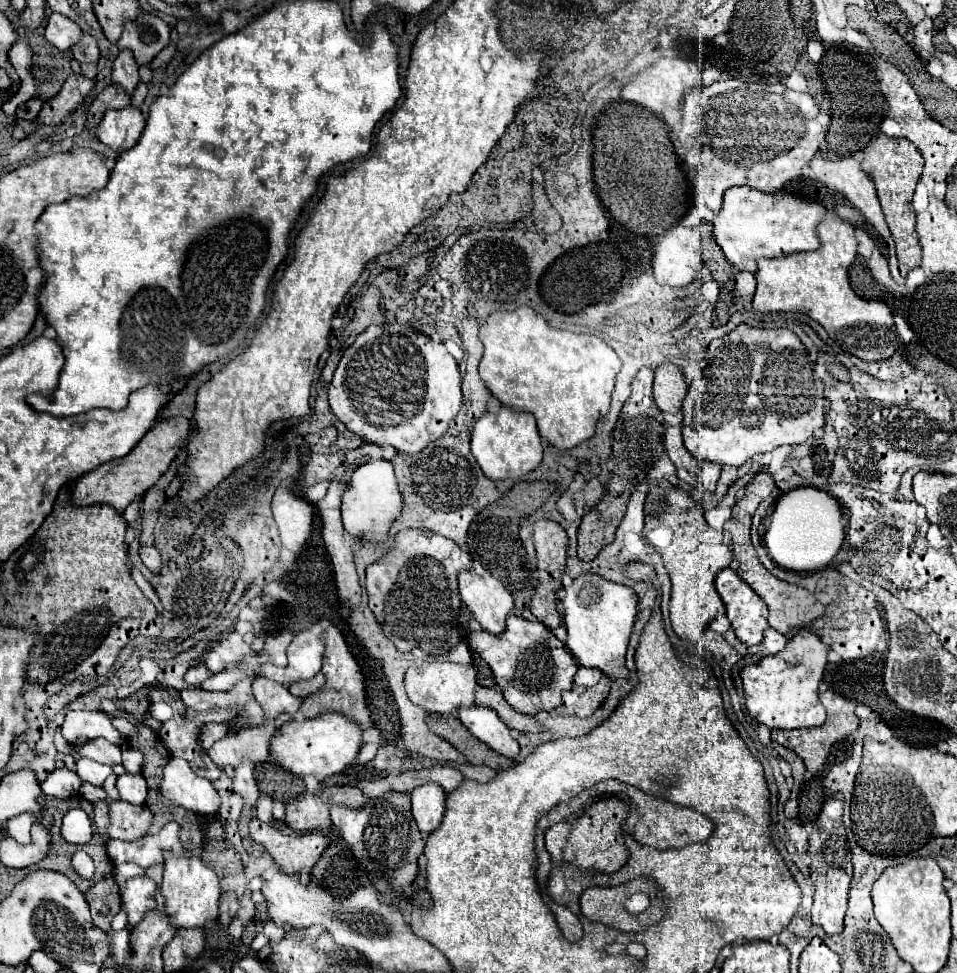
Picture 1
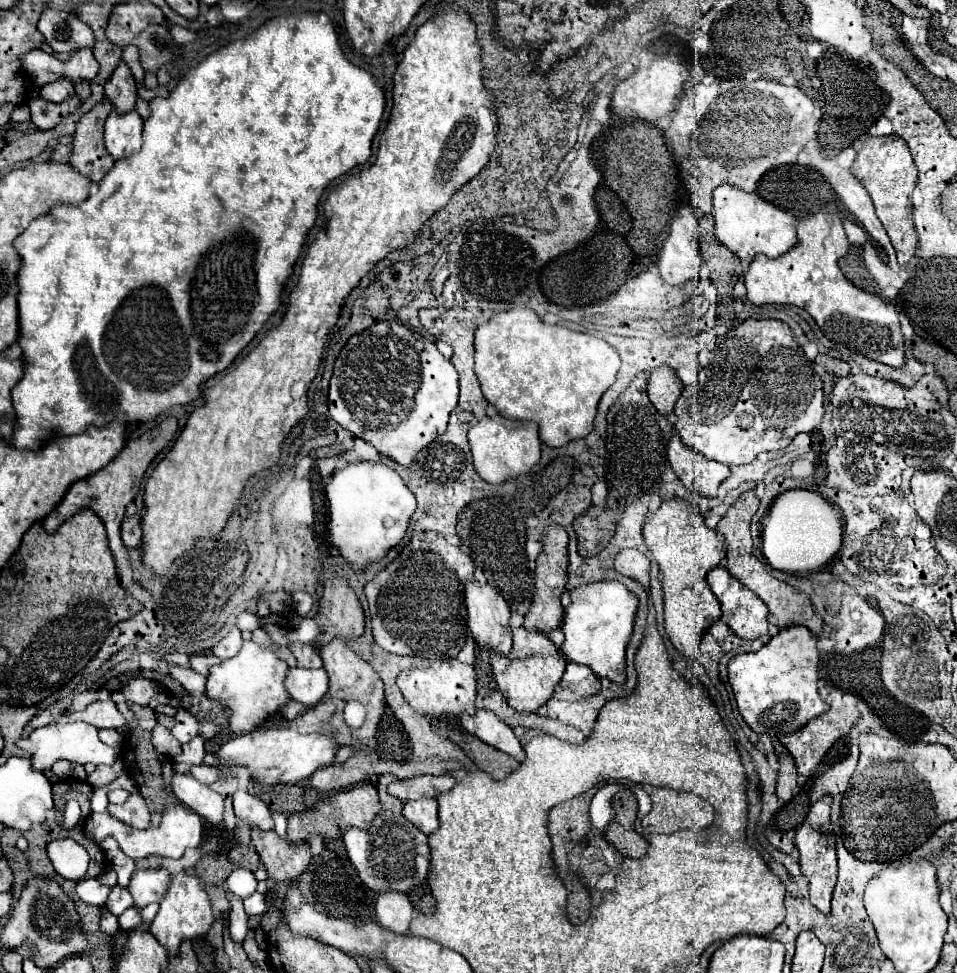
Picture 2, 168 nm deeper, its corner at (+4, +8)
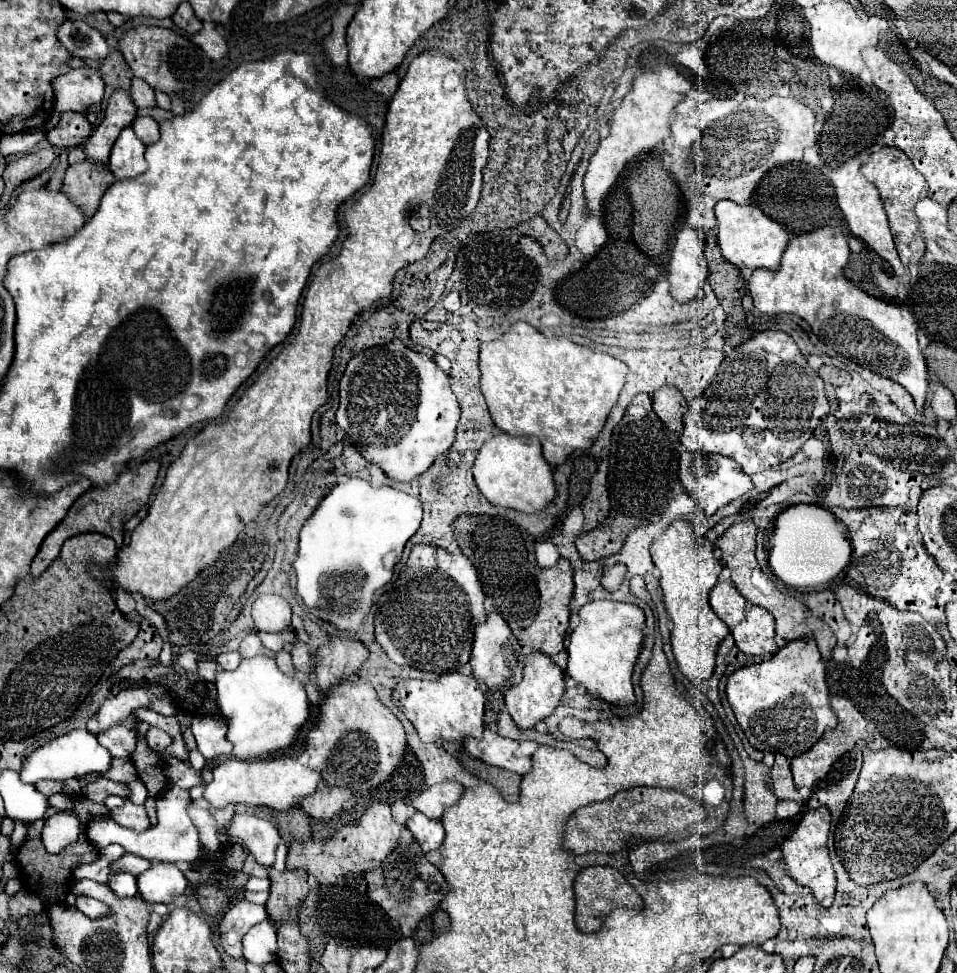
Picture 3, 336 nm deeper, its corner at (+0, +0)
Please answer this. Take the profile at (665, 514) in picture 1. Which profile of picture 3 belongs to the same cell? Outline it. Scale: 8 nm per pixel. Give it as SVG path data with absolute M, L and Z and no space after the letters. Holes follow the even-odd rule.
M678 519L670 523L670 527L662 533L662 539L656 539L652 543L652 559L654 565L660 569L664 605L670 621L674 623L670 641L678 669L692 683L706 681L714 671L716 649L720 641L728 635L728 625L718 615L714 615L708 603L708 593L716 585L716 579L722 571L722 561L714 557L712 545L702 545L698 541L688 519Z

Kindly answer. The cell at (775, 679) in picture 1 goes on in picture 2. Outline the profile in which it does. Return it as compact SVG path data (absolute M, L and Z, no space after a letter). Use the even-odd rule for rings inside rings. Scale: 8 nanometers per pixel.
M788 627L778 631L758 653L744 653L736 655L728 663L728 681L734 691L734 699L738 705L740 715L748 723L754 733L768 733L768 735L788 735L802 729L810 719L828 711L828 705L820 699L816 683L818 683L818 649L816 637L806 627Z

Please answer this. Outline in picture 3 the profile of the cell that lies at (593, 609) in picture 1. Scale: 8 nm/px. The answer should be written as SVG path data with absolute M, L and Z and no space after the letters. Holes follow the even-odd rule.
M590 601L580 607L578 617L578 627L568 635L566 673L608 703L632 705L632 669L644 639L644 611L632 603Z

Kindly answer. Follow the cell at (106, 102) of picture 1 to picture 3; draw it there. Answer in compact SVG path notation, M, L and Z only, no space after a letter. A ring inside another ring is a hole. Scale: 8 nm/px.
M84 159L66 169L66 179L62 191L82 207L86 217L92 217L98 209L98 203L106 189L114 183L114 175L108 167Z

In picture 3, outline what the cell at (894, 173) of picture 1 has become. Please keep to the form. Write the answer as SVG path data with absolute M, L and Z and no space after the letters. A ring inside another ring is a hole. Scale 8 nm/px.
M888 145L870 155L868 163L862 165L862 175L870 183L874 183L876 189L880 191L880 199L884 203L884 209L888 215L888 225L894 235L894 243L896 243L896 249L898 249L902 263L904 265L918 263L918 257L924 255L924 239L918 229L914 205L920 197L926 197L926 193L928 193L926 181L922 185L922 175L914 169L912 161L904 155L904 151L900 151L896 147L888 147Z

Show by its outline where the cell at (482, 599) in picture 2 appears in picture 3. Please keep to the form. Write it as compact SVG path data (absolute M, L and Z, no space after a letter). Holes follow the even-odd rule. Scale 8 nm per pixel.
M490 611L486 615L486 621L478 623L474 629L474 647L470 655L472 675L486 683L490 689L508 687L512 683L518 683L522 679L522 667L524 667L524 655L520 641L512 635L508 623L498 611Z

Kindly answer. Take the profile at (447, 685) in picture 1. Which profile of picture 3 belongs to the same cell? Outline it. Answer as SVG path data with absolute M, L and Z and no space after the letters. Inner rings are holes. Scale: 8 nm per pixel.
M448 673L438 677L436 681L422 679L406 679L394 689L394 703L402 709L402 713L412 721L420 739L424 743L440 741L440 739L462 739L476 737L480 739L484 729L484 695L478 681L472 675Z

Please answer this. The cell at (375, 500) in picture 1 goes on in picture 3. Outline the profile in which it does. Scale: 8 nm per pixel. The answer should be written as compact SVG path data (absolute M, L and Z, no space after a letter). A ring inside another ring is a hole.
M350 477L338 483L320 503L316 513L306 521L300 531L300 551L294 561L298 575L298 595L304 607L320 619L334 623L346 631L358 631L372 607L372 595L376 589L392 579L392 571L402 557L406 541L418 531L422 521L422 503L412 495L402 495L402 491L382 485L372 487L360 477Z

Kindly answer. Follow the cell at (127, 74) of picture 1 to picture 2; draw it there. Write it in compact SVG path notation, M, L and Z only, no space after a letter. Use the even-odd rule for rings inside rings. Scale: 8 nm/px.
M120 63L104 87L104 97L118 109L118 113L128 113L136 103L136 83L126 63Z

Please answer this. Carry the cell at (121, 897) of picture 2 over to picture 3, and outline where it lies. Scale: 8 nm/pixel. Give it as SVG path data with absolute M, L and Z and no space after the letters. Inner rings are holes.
M118 873L118 875L110 875L108 879L110 889L116 893L116 897L120 899L132 899L138 895L136 889L136 877L130 873Z

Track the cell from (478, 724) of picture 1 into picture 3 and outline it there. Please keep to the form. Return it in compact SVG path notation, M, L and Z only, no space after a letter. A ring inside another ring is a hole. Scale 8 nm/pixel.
M490 727L484 729L484 737L482 741L476 741L472 737L464 739L464 747L466 751L484 761L484 763L492 763L496 767L502 767L502 769L508 769L508 771L514 771L518 775L524 775L532 769L532 761L530 757L528 759L522 759L518 757L516 749L518 749L518 741L512 741L512 739L506 739L506 737L500 737L496 731L492 731Z

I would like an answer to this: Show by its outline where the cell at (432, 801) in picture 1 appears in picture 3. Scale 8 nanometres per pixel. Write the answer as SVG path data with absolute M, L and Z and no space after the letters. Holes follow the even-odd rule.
M416 813L406 821L406 827L412 831L414 839L420 843L422 851L428 853L442 845L444 827L440 819L428 819L424 813Z

